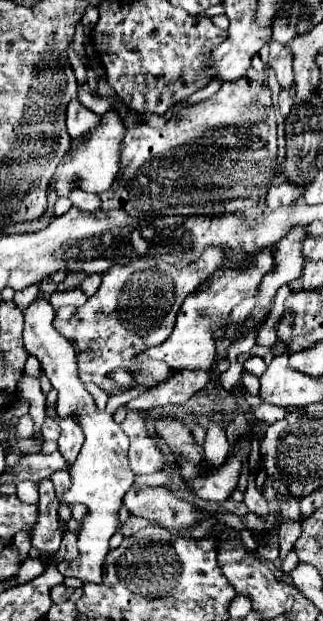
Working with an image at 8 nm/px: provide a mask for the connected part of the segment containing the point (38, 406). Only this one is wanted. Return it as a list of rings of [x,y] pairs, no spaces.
[[[23,375],[21,381],[19,381],[19,387],[17,387],[17,393],[21,397],[25,397],[29,401],[29,415],[31,419],[35,421],[35,427],[37,427],[37,433],[35,437],[41,437],[39,433],[39,427],[41,423],[45,421],[45,395],[41,391],[41,385],[35,377],[29,377],[29,375]]]

